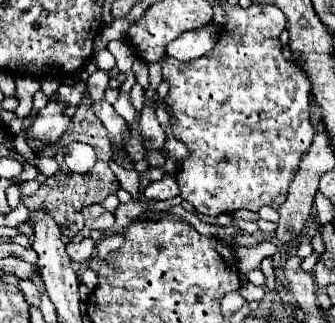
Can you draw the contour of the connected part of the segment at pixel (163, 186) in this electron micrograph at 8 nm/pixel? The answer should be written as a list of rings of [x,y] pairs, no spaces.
[[[163,174],[163,180],[153,182],[143,190],[143,196],[149,200],[171,200],[179,196],[179,186],[171,174]]]

